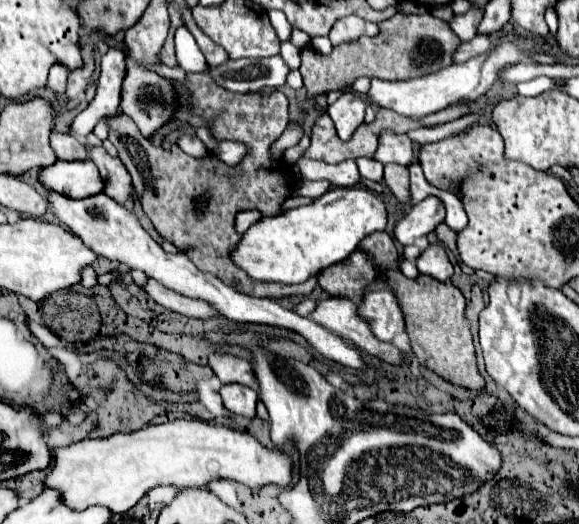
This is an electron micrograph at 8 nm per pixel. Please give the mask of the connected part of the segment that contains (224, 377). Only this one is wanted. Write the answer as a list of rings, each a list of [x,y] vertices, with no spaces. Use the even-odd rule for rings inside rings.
[[[213,352],[209,356],[209,366],[223,384],[237,382],[237,384],[245,384],[245,386],[257,390],[257,380],[255,380],[253,368],[247,360],[237,358],[233,354],[225,354],[225,352]]]

